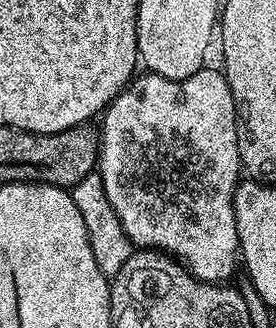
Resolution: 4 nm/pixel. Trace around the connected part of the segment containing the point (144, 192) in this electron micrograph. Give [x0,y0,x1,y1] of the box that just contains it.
[97,68,241,284]

